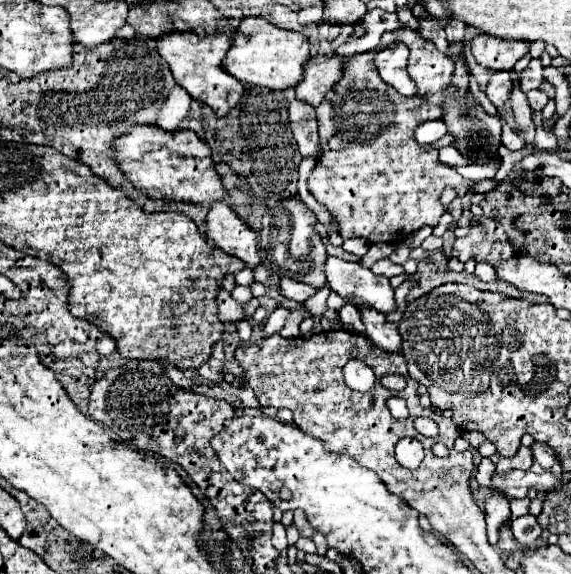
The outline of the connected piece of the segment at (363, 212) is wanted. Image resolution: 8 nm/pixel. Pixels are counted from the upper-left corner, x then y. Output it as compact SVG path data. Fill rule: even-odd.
M398 28L396 32L388 32L388 34L384 34L384 42L382 42L382 46L386 46L386 44L392 44L392 42L404 42L406 46L410 46L410 60L408 60L408 74L410 74L410 78L416 82L416 88L418 88L418 92L414 94L414 96L400 96L398 92L396 92L396 88L392 88L390 84L386 84L382 78L380 78L380 74L378 74L378 68L376 68L376 64L374 64L374 56L376 56L376 52L378 50L368 50L368 52L360 52L360 54L354 54L354 56L344 56L342 58L342 66L344 66L344 70L342 70L342 78L334 84L334 88L324 96L324 100L322 100L322 104L316 108L316 120L318 120L318 128L320 128L320 146L322 146L322 158L320 158L320 162L318 162L318 166L314 168L314 172L310 174L310 178L308 178L308 190L314 194L314 198L320 202L320 204L324 204L328 210L330 210L330 214L334 216L334 220L338 222L338 228L340 228L340 236L344 238L344 240L348 240L348 238L364 238L366 242L370 242L370 244L376 244L376 242L388 242L388 244L400 244L400 242L404 242L410 234L414 234L418 228L422 228L422 226L436 226L438 224L438 220L440 220L440 216L448 210L452 216L454 216L454 222L458 222L458 218L460 218L460 214L462 214L462 206L460 206L460 200L462 200L462 196L474 186L474 180L466 180L466 178L462 178L460 174L458 174L458 170L456 168L452 168L452 166L448 166L448 164L442 164L442 162L438 162L438 150L436 148L430 148L430 146L422 146L422 144L418 144L416 142L416 138L414 138L414 128L418 128L422 122L426 122L426 120L440 120L442 118L442 114L444 114L444 102L448 100L448 98L456 98L458 96L458 90L446 90L448 86L450 86L450 80L452 80L452 76L454 76L454 62L448 58L448 56L444 56L442 52L438 52L436 50L436 46L430 42L430 40L424 40L422 36L420 36L420 32L416 32L416 30L410 30L410 28ZM446 186L452 186L458 194L456 194L456 198L448 204L448 206L442 206L442 202L440 202L440 196L442 196L442 192L444 192L444 188Z

